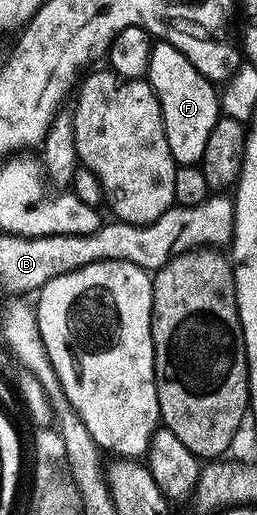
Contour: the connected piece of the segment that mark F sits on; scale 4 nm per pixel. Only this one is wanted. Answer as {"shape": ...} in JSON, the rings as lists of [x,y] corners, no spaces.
{"shape":[[[161,41],[154,43],[150,54],[148,82],[160,101],[164,137],[168,137],[168,149],[172,149],[174,162],[184,167],[201,164],[212,125],[216,125],[220,117],[220,95],[215,84],[205,79],[180,49]]]}

